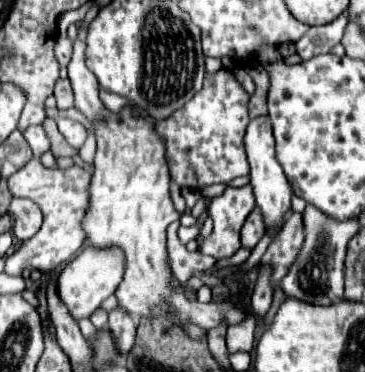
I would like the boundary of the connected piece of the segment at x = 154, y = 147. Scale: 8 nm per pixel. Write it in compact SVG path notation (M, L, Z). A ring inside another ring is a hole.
M76 40L74 42L74 52L72 52L72 60L68 64L68 78L72 82L74 88L74 98L76 98L76 108L88 116L94 122L96 128L96 156L94 156L94 174L88 186L88 210L86 216L82 220L82 230L86 232L86 240L90 246L94 248L120 248L126 256L126 270L124 270L124 278L120 282L120 286L116 288L114 296L118 298L118 308L124 308L132 318L148 318L154 320L156 316L152 314L152 308L160 308L164 318L168 318L174 326L186 326L186 324L196 324L204 330L210 330L214 326L220 324L222 318L228 320L228 324L236 324L244 318L244 312L238 310L236 306L228 304L228 302L192 302L186 298L182 286L180 288L172 288L172 268L168 262L168 252L166 252L166 228L170 226L170 222L178 220L180 214L174 210L172 200L170 200L170 172L168 172L168 164L164 158L164 148L162 148L162 140L158 140L158 136L154 136L154 126L150 126L150 120L138 120L136 116L132 116L130 108L122 110L118 116L112 114L110 110L104 108L104 104L98 98L98 82L96 76L92 74L92 70L86 66L86 44ZM98 112L106 112L106 124L98 124L94 120L94 116L98 116Z

